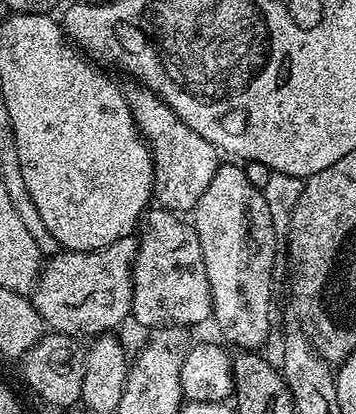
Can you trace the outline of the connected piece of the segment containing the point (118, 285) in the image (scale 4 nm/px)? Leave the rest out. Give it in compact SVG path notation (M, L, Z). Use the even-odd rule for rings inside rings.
M134 235L123 236L104 248L88 252L60 250L42 265L29 299L44 325L51 332L76 338L94 338L115 330L115 327L131 316L133 282L131 267L139 249Z

